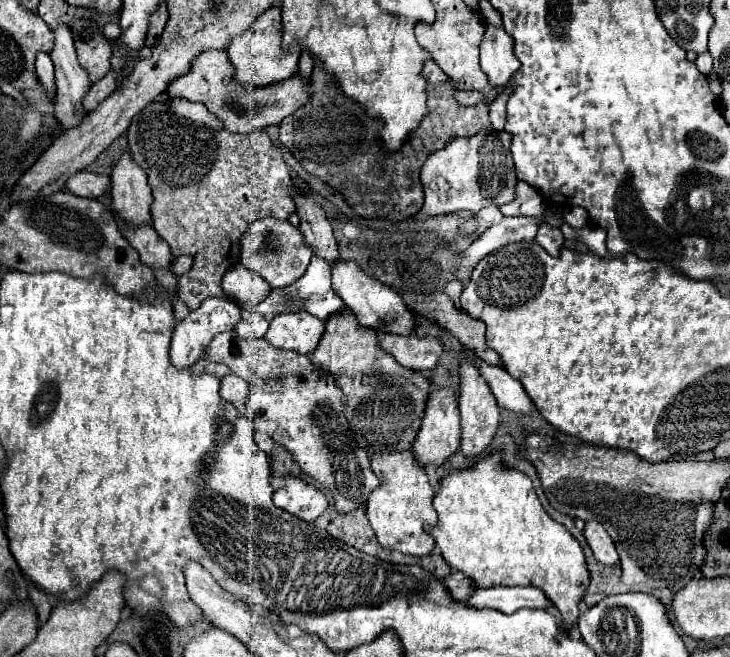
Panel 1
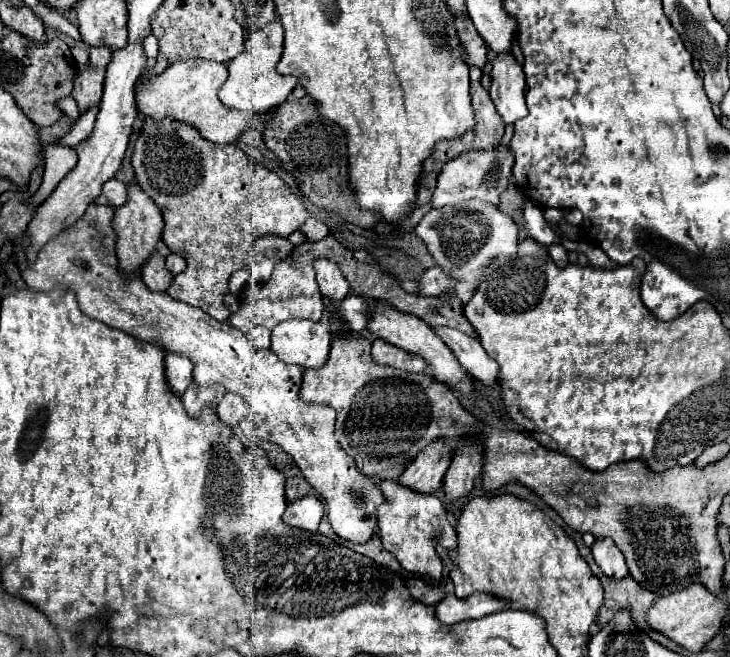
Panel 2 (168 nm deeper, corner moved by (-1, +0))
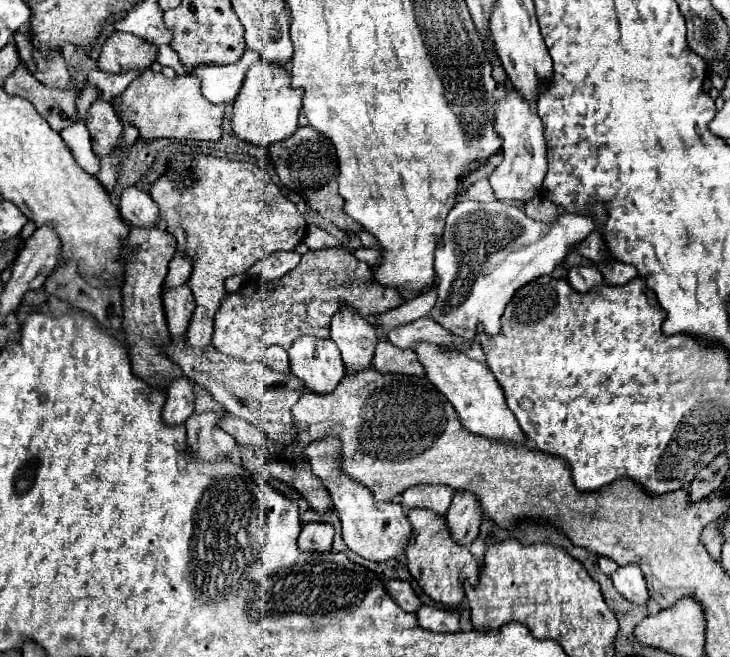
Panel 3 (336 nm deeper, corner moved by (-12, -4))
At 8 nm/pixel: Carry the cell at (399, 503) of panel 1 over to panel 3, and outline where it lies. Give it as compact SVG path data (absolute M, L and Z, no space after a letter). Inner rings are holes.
M408 511L408 521L412 525L412 537L406 547L406 565L416 583L422 587L426 595L440 601L446 607L456 607L464 599L464 581L472 585L478 583L478 561L470 553L468 547L458 545L448 531L448 521L434 511Z

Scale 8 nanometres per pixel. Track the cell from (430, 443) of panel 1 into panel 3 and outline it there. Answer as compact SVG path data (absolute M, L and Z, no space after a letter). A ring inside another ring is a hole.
M420 485L420 487L410 487L408 491L402 493L402 507L412 509L434 509L438 515L446 515L448 505L454 497L452 487L440 487L440 485Z

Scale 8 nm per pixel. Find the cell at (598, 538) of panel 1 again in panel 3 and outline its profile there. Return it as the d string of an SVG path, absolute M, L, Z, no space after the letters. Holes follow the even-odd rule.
M634 563L618 567L618 571L610 577L616 591L626 597L628 601L636 603L636 605L646 605L648 603L648 589L646 589L646 581L644 575L640 571L640 567L636 567Z

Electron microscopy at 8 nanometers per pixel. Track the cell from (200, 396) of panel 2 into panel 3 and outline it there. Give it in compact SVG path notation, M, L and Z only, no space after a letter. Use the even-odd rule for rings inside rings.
M192 413L186 421L188 445L200 461L212 461L220 457L230 457L236 449L236 441L224 433L220 427L220 413Z

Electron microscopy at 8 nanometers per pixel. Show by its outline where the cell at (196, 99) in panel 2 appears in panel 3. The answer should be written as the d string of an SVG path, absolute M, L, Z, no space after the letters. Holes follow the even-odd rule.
M146 69L138 79L134 79L122 93L120 117L126 123L134 123L142 139L198 139L198 141L220 141L222 119L226 113L226 103L210 103L200 91L200 79L196 75L176 75L174 79L164 77Z

